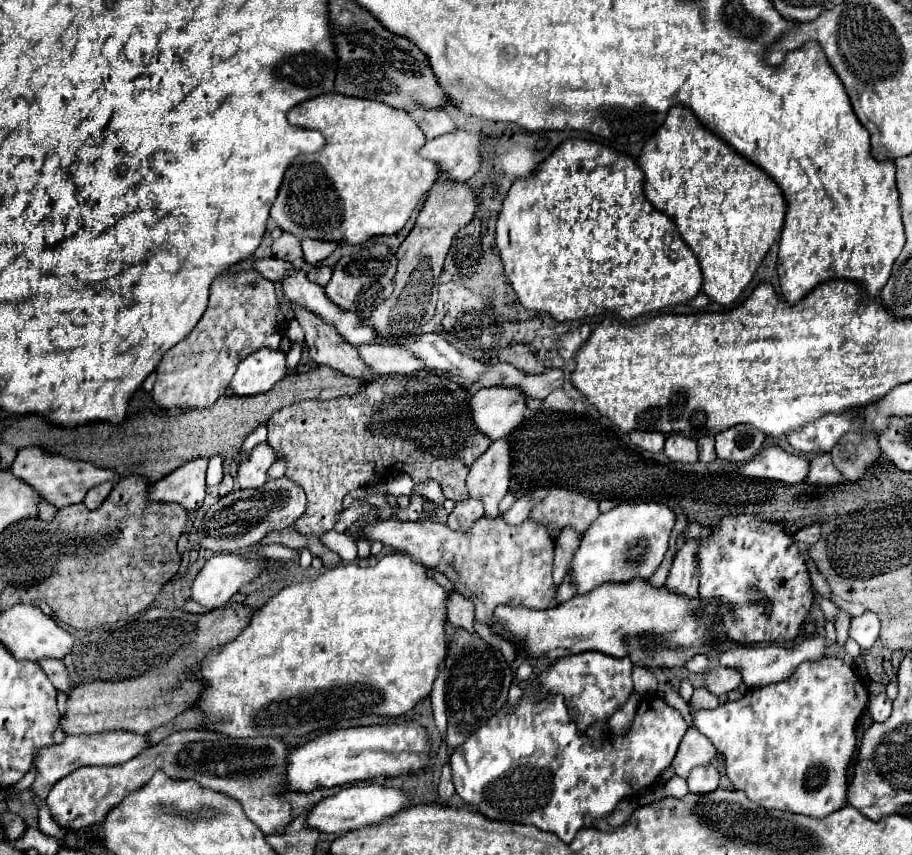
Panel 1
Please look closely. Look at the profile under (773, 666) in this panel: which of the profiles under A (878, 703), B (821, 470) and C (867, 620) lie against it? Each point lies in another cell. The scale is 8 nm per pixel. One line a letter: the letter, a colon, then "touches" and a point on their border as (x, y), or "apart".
A: apart
B: apart
C: apart

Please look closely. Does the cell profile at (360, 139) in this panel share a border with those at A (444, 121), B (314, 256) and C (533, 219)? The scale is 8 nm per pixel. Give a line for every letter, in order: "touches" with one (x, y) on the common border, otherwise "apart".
A: touches (417, 125)
B: touches (321, 240)
C: apart

